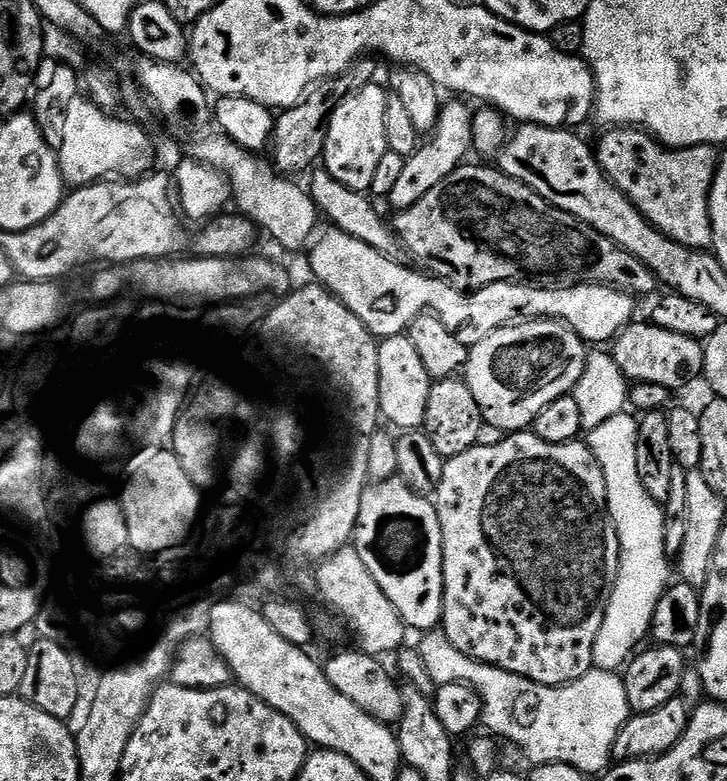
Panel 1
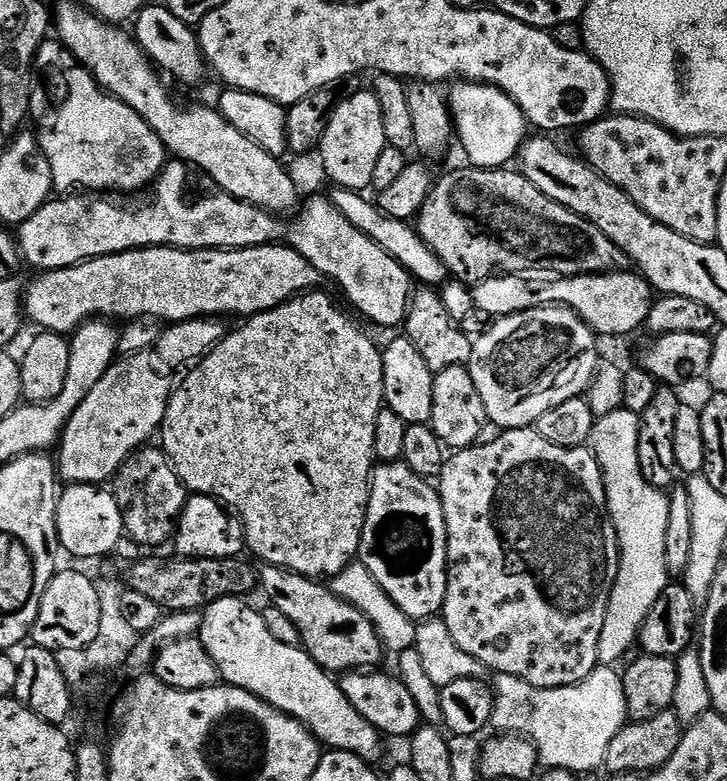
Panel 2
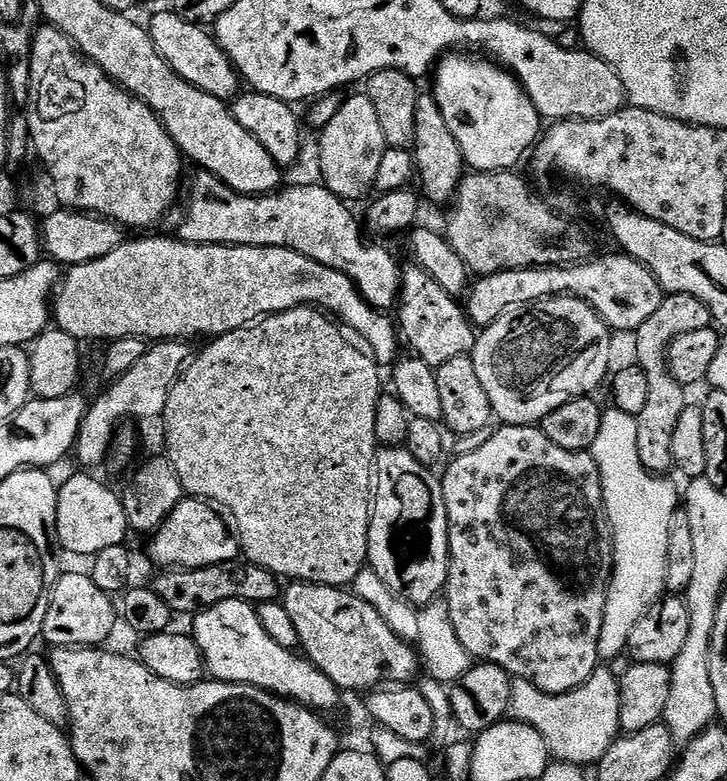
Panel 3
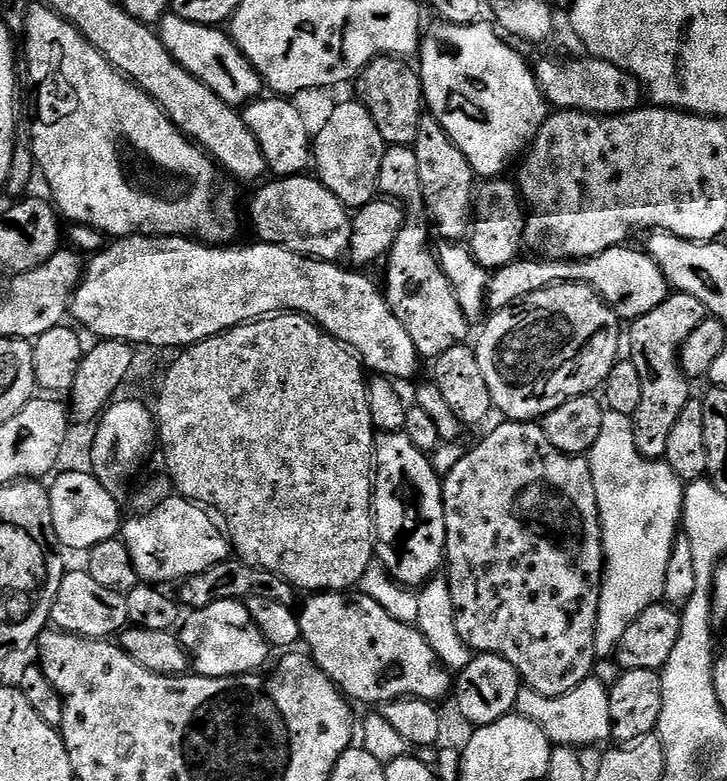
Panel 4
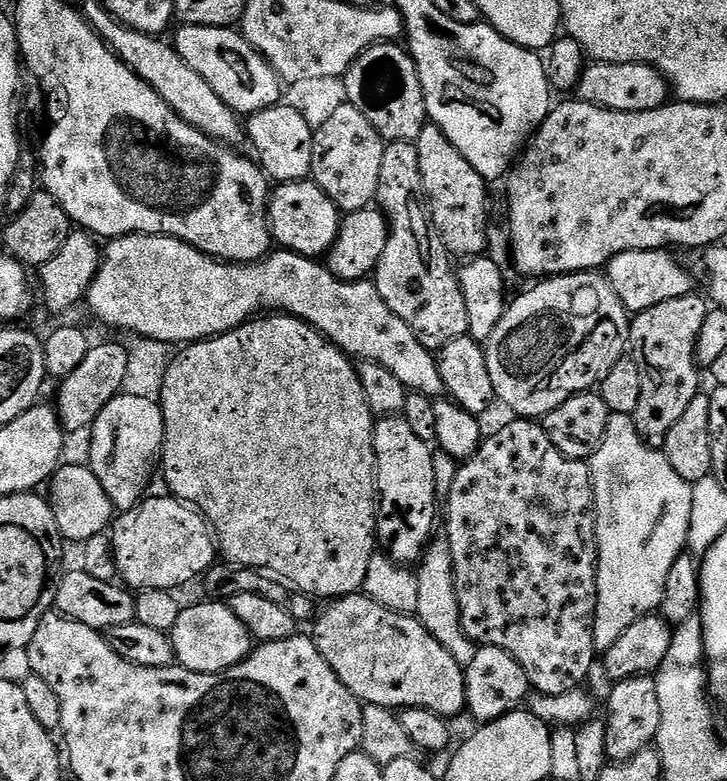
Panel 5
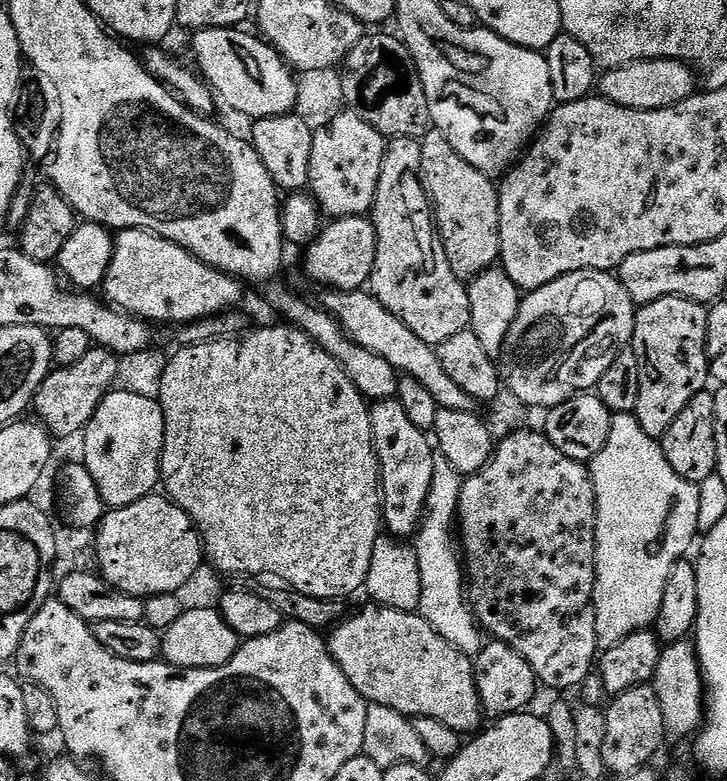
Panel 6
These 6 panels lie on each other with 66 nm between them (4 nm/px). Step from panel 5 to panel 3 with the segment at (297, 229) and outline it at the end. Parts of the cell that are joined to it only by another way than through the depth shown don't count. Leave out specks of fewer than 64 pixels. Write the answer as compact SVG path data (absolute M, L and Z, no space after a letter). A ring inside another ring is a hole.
M203 170L195 174L197 176L193 178L189 188L187 185L186 195L182 200L184 221L180 224L179 239L185 240L188 244L229 244L231 248L289 248L314 262L322 262L322 266L330 266L346 274L346 278L356 283L361 298L373 308L388 310L391 304L393 307L397 303L400 294L401 265L396 265L395 258L386 249L364 241L365 233L362 231L361 221L359 224L355 214L348 209L351 207L345 201L339 200L329 188L325 188L323 183L296 184L293 188L284 186L264 196L247 196L226 186L214 174Z

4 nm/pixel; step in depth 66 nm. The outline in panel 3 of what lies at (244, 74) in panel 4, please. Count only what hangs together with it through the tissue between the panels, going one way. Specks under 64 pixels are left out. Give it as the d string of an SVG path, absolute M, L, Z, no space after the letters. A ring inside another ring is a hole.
M171 10L156 12L146 27L158 54L166 58L170 67L186 82L198 86L206 94L214 94L214 98L228 102L241 91L240 73L230 62L230 58L220 49L215 35L207 27L186 22L180 15Z

